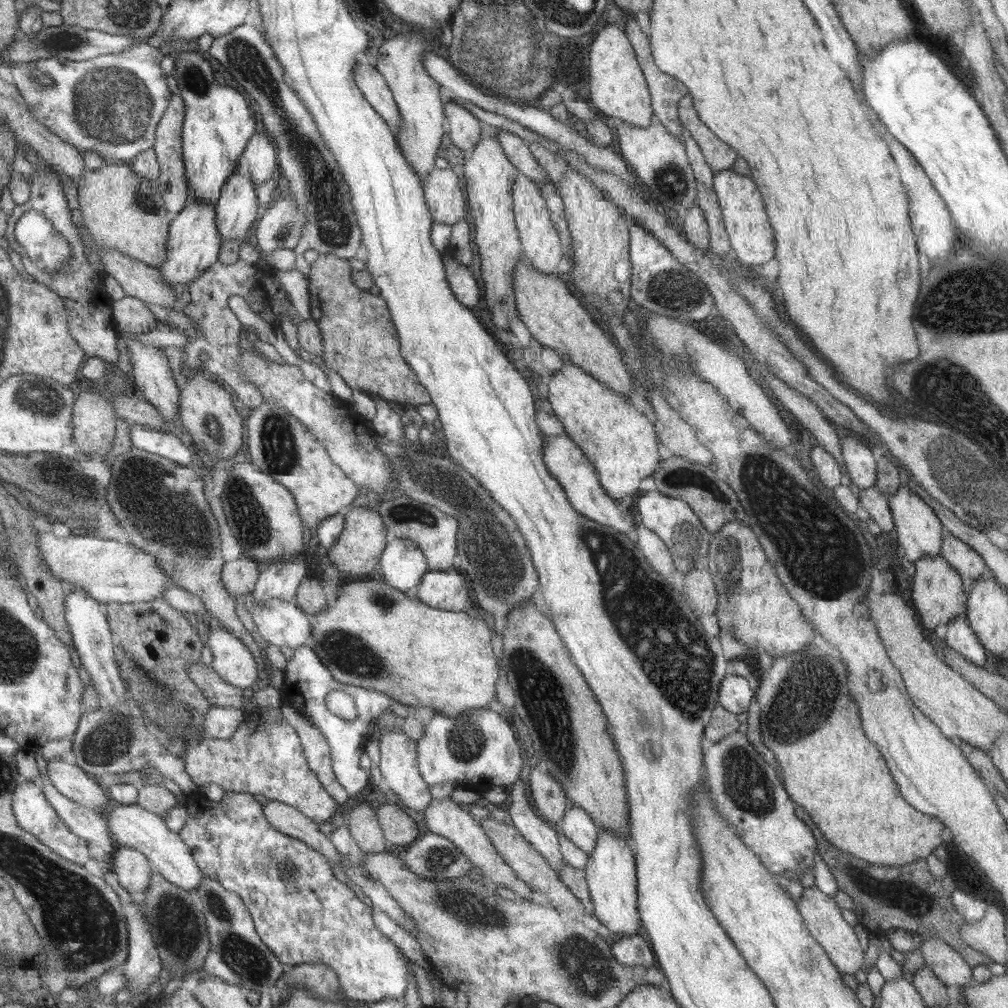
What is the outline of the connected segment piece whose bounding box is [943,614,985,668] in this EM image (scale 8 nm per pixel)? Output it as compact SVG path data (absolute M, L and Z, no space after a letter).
M963 614L961 618L953 618L945 626L947 626L947 632L943 638L943 646L949 648L949 652L957 652L969 664L975 664L981 668L985 664L985 650L979 644L973 630L969 628L967 616Z

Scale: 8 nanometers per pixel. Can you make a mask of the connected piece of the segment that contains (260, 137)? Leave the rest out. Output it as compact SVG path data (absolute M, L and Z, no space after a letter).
M255 134L249 142L249 150L245 150L243 158L249 164L251 178L257 188L265 180L275 180L279 176L279 162L277 162L277 146L269 134Z

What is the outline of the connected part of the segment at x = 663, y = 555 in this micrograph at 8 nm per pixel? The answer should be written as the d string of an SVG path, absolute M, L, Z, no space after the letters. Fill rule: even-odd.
M643 524L637 526L637 536L639 536L637 546L649 558L653 568L657 572L661 572L663 576L671 576L675 572L675 562L673 562L673 556L669 552L669 546L653 530L645 528Z

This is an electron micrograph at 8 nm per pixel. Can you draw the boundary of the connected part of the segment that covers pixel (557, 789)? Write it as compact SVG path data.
M537 768L529 776L529 784L539 816L561 824L565 820L565 814L571 810L571 800L565 788L549 772L539 772Z

